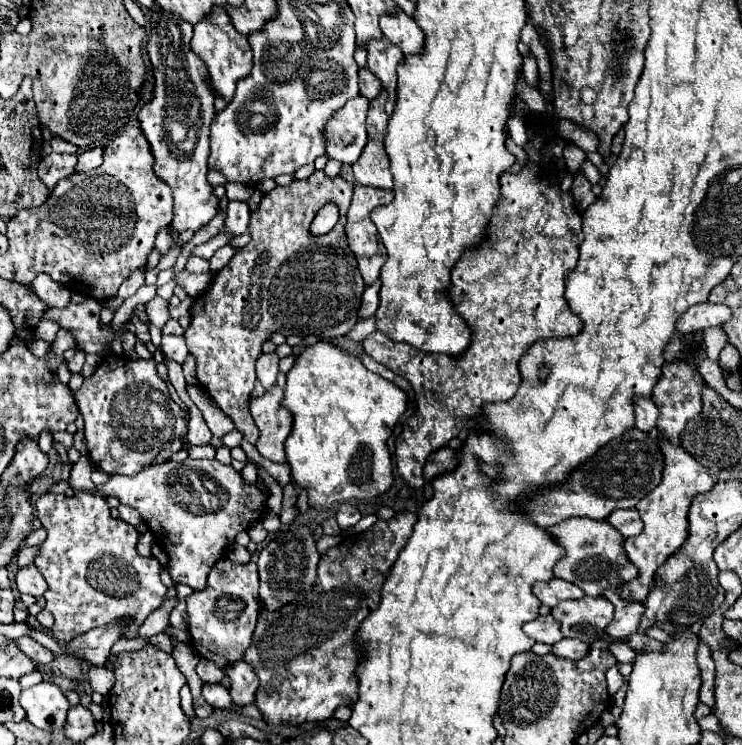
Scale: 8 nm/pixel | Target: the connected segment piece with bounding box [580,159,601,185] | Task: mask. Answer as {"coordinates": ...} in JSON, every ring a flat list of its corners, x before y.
{"coordinates":[[587,159,586,162,580,166,580,171,582,171,592,185,599,183,601,174,590,160]]}

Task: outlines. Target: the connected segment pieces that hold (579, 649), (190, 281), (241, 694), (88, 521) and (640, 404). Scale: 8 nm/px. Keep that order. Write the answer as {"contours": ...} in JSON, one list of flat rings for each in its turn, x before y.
{"contours":[[[562,638,560,642,552,644,552,654,558,658,566,658,566,660,584,658,586,652,588,652,588,646,576,638]],[[182,270,176,274,176,282,186,288,188,296,198,298,200,294,204,294,206,290,210,290,214,276,212,274,190,274,188,270]],[[236,662,226,670,230,678,230,696,236,706,252,704,258,690,258,676,248,662]],[[46,492,36,500,35,514,42,522,42,528,48,532,46,540,38,548,34,564,48,582,48,592,44,594,44,598,46,610,56,620,52,626,54,638,70,642,74,636,84,634,88,628,104,626,122,616,134,618,136,626,124,630,126,638,134,638,138,626,152,610,160,608,162,596,166,594,166,586,160,582,160,562,156,558,142,558,136,552,136,542,140,538,136,528,122,522,120,518,112,518,104,496,98,492,76,492,74,496]],[[638,398,636,400,636,428,642,432,652,432,658,426,660,410,656,404,648,398]]]}

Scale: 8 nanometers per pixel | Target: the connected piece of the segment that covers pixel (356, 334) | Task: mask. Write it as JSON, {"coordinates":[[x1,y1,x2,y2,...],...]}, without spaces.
{"coordinates":[[370,318,370,320,358,320,358,324,354,326,354,330,348,334,348,338,350,340,354,340,354,342,362,342,368,334,372,334,376,330,376,326,374,326,374,318]]}

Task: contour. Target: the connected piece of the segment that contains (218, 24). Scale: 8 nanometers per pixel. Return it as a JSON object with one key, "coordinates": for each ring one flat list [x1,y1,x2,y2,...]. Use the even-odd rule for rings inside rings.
{"coordinates":[[216,10,216,14,208,14,204,22,198,22,194,26,194,38,190,42,192,52,202,58,208,70,208,86,212,88,216,98,224,98,232,102,238,80,246,78,252,70,252,50,248,40,242,34,236,34,236,28,232,26,226,10]]}

